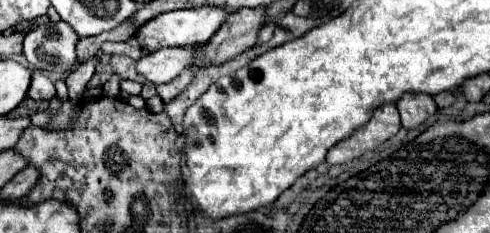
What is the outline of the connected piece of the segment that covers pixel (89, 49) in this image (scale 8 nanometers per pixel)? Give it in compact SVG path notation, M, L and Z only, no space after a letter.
M100 33L100 35L96 35L96 37L80 39L80 41L76 43L76 57L78 57L78 63L82 63L84 59L88 61L88 59L96 57L96 53L98 53L100 47L102 47L102 43L106 43L104 33Z

